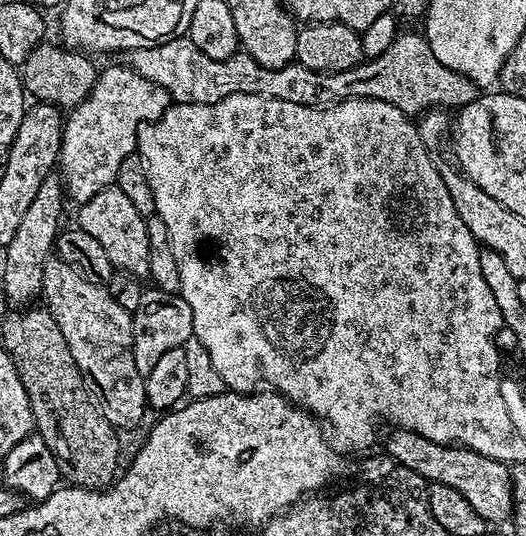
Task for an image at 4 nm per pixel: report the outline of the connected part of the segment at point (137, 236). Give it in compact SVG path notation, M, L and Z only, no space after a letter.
M112 185L107 190L96 192L92 200L81 203L78 209L77 229L88 232L100 240L104 252L108 252L108 260L112 260L115 271L130 275L131 278L145 279L150 273L148 264L148 228L146 219L136 212L136 207L120 192L117 186Z

